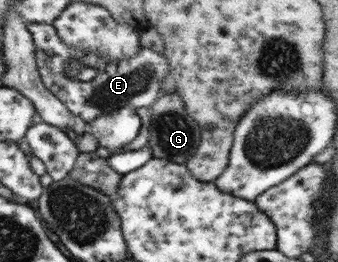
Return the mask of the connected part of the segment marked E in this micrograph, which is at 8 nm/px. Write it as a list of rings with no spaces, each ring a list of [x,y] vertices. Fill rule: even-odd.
[[[28,23],[34,37],[37,66],[43,84],[69,109],[73,115],[80,116],[89,123],[103,114],[117,112],[121,107],[141,108],[153,104],[165,94],[162,90],[164,78],[169,74],[168,62],[164,53],[157,53],[143,47],[135,56],[108,62],[104,56],[86,52],[74,46],[67,46],[57,34],[51,23]],[[76,58],[78,62],[98,70],[93,81],[80,81],[64,74],[66,64]]]

